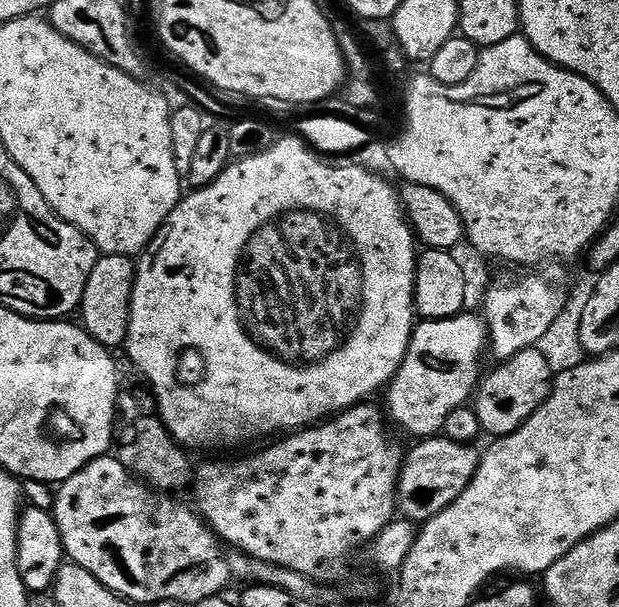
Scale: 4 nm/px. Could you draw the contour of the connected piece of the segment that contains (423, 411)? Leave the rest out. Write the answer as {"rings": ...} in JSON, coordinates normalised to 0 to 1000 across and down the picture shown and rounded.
{"rings":[[[745,514],[721,526],[682,527],[669,539],[659,580],[622,651],[628,694],[641,707],[645,702],[653,713],[664,715],[664,723],[712,717],[717,692],[724,692],[729,679],[751,671],[774,634],[772,595],[779,582],[787,582],[788,545],[774,519],[771,524],[756,516]]]}

